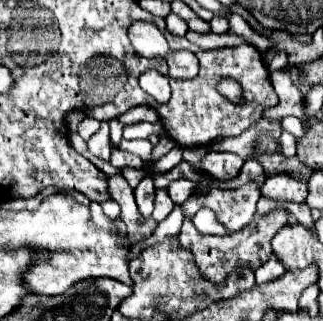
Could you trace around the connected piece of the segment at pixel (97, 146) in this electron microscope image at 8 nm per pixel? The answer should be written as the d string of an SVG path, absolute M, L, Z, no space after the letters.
M101 123L99 131L87 141L89 145L89 151L97 157L101 157L103 161L109 161L111 159L111 147L109 147L111 139L109 139L109 123Z

